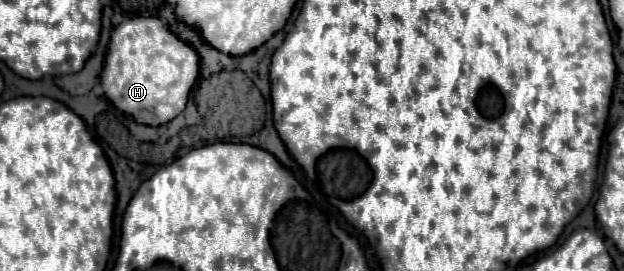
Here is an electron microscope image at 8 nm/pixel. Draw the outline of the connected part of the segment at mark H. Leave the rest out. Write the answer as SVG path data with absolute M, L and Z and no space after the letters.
M132 17L120 23L110 39L102 71L104 95L144 125L164 125L188 103L200 71L200 55L168 29L158 17Z

